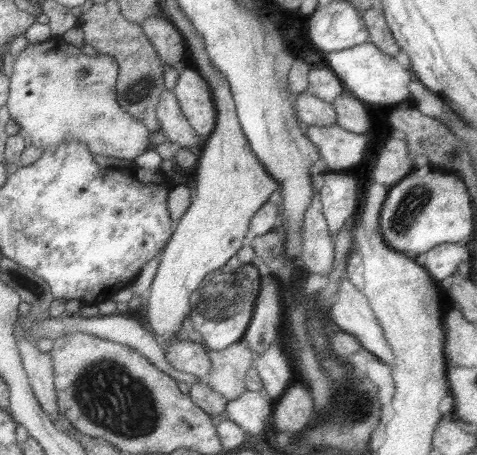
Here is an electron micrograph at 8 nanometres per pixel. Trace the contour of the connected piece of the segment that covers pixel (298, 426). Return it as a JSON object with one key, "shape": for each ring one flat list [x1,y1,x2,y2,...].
{"shape":[[293,381,287,391,275,401,271,425,277,433,287,431,291,437,295,437,311,425,311,413,311,389,301,381]]}

